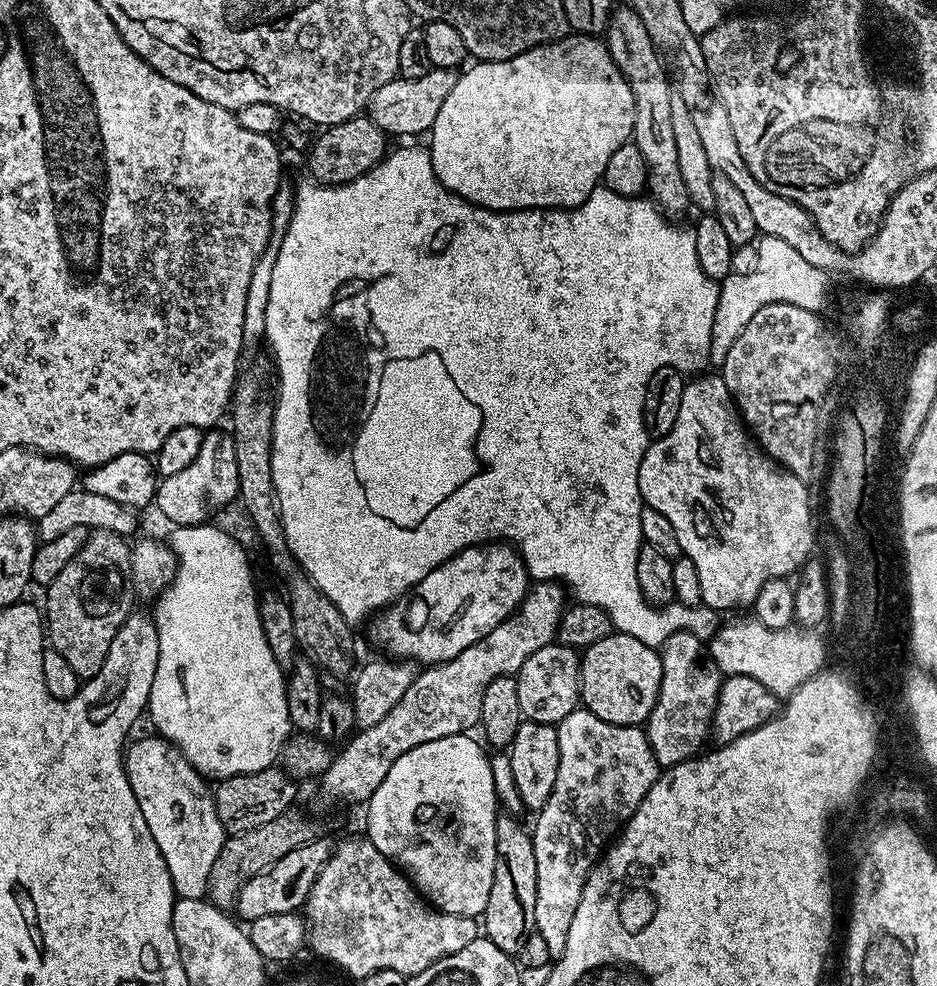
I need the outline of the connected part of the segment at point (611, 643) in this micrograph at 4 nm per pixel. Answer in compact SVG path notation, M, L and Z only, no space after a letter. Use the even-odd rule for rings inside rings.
M613 631L611 636L602 638L602 642L594 642L583 649L580 656L580 698L583 707L594 713L602 722L611 724L631 724L640 726L647 721L649 714L654 710L656 699L660 693L662 680L662 664L659 651L634 638L625 632Z

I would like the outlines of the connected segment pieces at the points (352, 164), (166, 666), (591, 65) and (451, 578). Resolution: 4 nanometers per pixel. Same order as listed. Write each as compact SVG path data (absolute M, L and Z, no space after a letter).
M367 114L351 116L346 122L325 127L321 132L324 133L311 143L307 153L309 177L321 187L336 187L356 180L382 161L390 142Z
M205 522L196 525L186 525L184 527L173 527L171 529L172 540L170 539L170 547L172 553L176 555L176 572L172 576L172 580L168 583L168 587L159 593L158 599L160 601L156 604L156 612L154 611L154 619L156 621L156 629L158 630L158 666L154 670L154 686L150 686L150 698L148 699L148 706L146 709L147 719L152 719L152 724L157 733L163 736L165 740L169 740L177 750L186 757L187 760L200 771L200 775L205 778L223 778L225 776L241 776L242 774L250 774L258 770L266 770L273 767L277 763L278 757L283 753L286 743L290 739L290 733L293 731L293 726L288 720L288 707L286 706L286 694L284 693L284 686L286 683L286 672L278 666L278 662L274 658L274 654L270 654L270 645L266 643L266 634L262 634L262 622L258 614L258 588L252 585L252 568L248 565L248 560L244 557L244 548L231 536L228 532L223 532L220 528L215 528L212 522Z
M569 34L562 40L554 40L551 44L539 44L537 48L526 50L509 60L486 60L473 63L469 72L461 71L451 90L442 102L430 129L432 144L432 165L434 174L454 194L480 208L489 208L495 212L515 212L517 208L579 208L590 198L590 194L604 179L606 162L610 162L614 150L618 146L629 143L633 139L632 127L635 124L635 100L622 70L615 65L603 39L583 34Z
M488 542L483 546L473 546L464 548L457 556L452 556L445 564L440 564L434 570L430 570L430 574L426 574L426 578L422 578L422 582L418 582L407 593L406 598L401 598L388 605L379 614L373 615L370 620L372 624L372 636L376 639L376 644L381 648L381 653L387 654L392 658L407 658L416 662L420 666L431 666L434 664L445 664L447 660L458 658L458 654L462 654L462 650L466 650L466 646L474 646L474 642L478 642L482 638L486 638L486 634L490 634L490 630L494 630L494 626L502 623L507 616L511 616L524 600L525 594L528 593L530 587L530 570L524 565L523 558L516 551L513 545L507 542Z

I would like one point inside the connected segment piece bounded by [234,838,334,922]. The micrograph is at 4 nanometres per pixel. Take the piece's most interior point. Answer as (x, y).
(284, 887)

